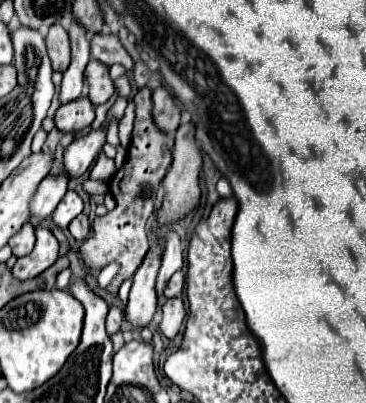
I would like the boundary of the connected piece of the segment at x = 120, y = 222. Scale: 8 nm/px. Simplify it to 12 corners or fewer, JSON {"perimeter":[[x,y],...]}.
{"perimeter":[[135,94],[127,160],[109,180],[115,210],[93,220],[83,262],[119,262],[117,292],[147,250],[147,220],[171,166],[173,134]]}

